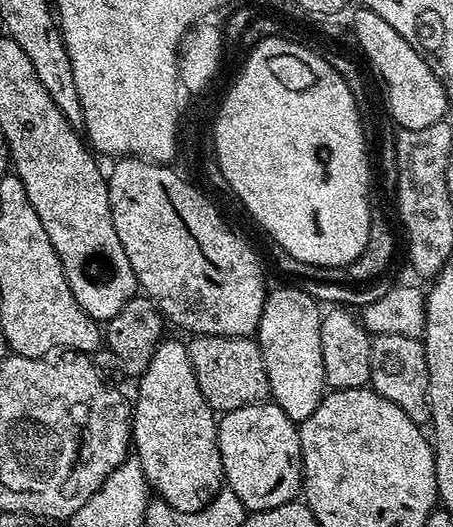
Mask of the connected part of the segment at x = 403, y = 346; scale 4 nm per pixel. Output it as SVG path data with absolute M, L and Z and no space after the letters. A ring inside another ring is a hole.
M379 334L373 338L373 359L371 360L371 376L369 386L379 396L391 400L391 404L399 404L411 420L419 424L430 421L429 413L429 373L425 348L421 338L408 338L398 334Z

